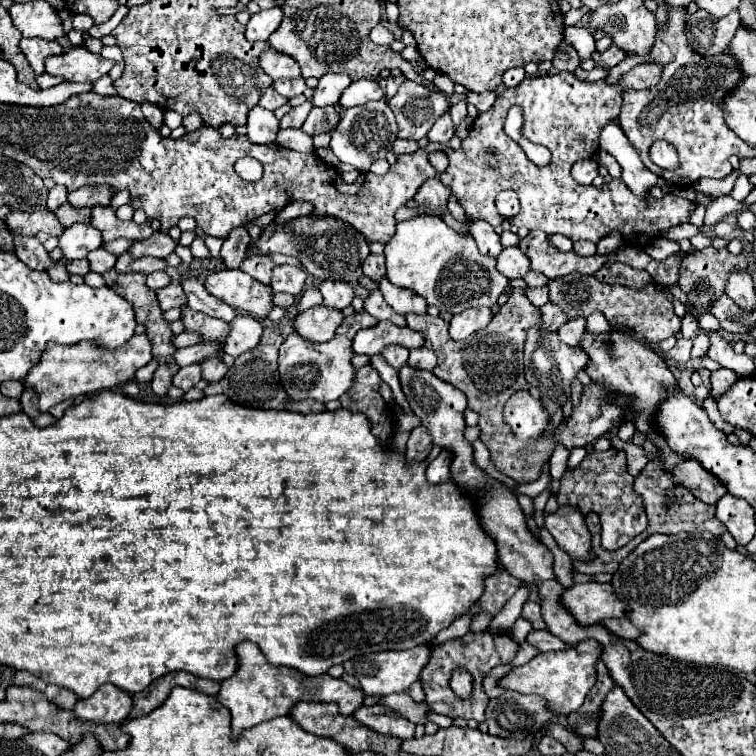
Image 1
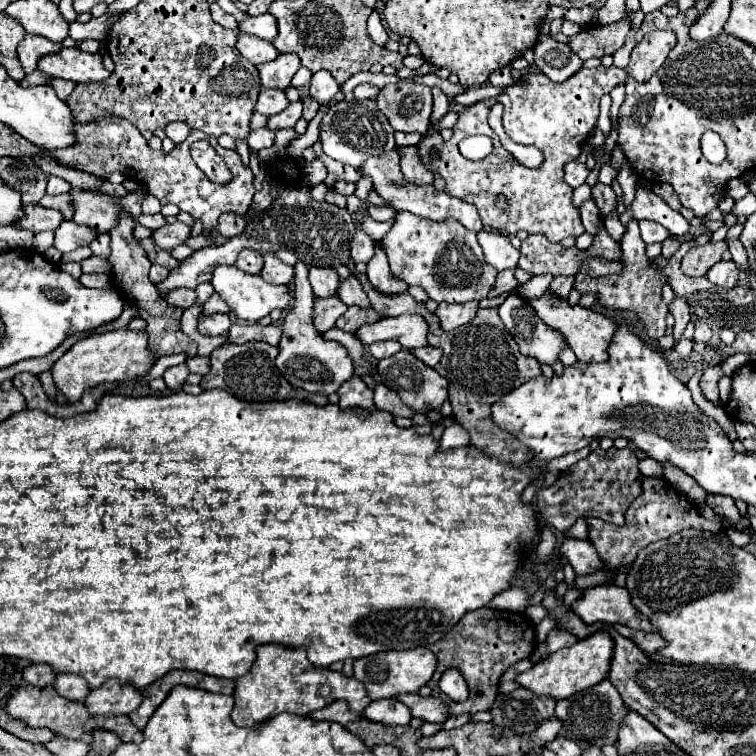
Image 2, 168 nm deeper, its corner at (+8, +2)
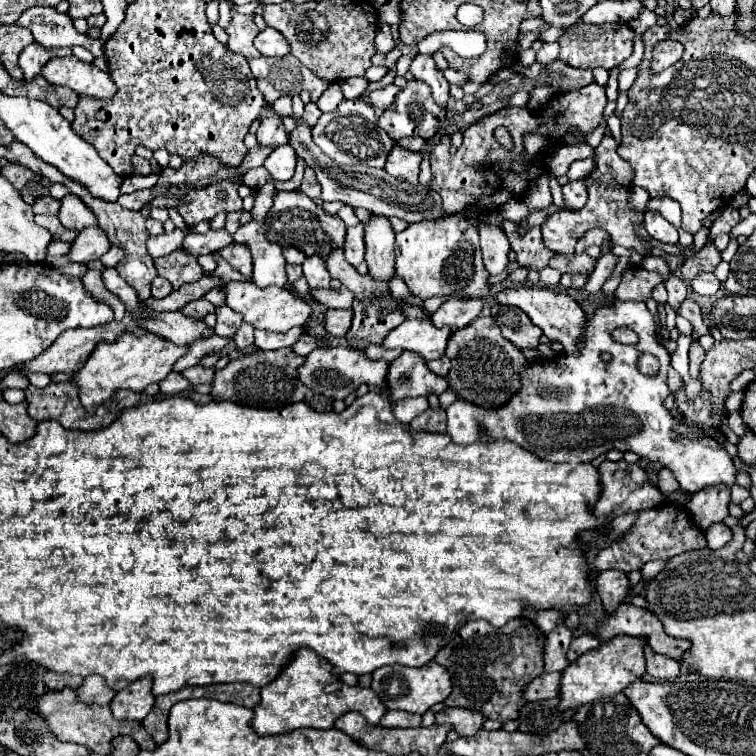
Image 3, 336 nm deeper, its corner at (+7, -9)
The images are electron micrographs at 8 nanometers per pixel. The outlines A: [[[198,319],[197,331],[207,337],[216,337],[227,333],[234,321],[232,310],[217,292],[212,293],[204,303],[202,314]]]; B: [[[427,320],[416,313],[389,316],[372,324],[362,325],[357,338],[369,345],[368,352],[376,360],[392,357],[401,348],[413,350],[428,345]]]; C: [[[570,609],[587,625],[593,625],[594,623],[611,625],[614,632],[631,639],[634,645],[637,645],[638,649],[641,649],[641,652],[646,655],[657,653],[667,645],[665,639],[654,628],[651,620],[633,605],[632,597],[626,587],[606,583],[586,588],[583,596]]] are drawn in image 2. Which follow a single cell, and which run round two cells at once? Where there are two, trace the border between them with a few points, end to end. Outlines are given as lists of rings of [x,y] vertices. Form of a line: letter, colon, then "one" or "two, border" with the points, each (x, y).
A: two, border (202, 314), (217, 312), (232, 316)
B: two, border (369, 345), (375, 340), (393, 338), (402, 347)
C: two, border (611, 625), (619, 623), (630, 628), (657, 633)

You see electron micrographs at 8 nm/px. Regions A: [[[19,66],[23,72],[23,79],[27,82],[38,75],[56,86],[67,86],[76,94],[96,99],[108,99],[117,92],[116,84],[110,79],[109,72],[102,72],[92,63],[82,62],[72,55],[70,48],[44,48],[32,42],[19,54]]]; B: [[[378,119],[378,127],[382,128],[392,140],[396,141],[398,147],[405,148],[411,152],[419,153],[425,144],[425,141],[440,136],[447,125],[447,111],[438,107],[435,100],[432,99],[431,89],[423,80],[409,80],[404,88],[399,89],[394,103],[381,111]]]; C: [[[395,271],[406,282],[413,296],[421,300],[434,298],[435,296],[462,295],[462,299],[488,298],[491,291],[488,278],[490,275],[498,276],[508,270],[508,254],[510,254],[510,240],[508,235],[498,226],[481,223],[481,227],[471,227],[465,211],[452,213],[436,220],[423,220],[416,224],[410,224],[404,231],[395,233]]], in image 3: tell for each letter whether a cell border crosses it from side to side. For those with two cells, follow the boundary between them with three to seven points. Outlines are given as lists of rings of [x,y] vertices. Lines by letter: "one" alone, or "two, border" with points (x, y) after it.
A: two, border (71, 55), (51, 58), (41, 68), (41, 74)
B: two, border (425, 140), (422, 137), (415, 136), (401, 137), (396, 141)
C: two, border (478, 228), (481, 258), (485, 269), (490, 274)

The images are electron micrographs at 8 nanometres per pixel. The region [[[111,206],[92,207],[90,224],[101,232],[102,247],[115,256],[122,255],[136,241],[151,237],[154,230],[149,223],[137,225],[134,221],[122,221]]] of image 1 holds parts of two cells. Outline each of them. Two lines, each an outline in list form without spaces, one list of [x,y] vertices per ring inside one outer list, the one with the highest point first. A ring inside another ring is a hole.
[[[111,206],[92,207],[90,224],[101,232],[104,242],[110,242],[119,237],[136,242],[148,239],[153,234],[154,230],[149,223],[137,225],[131,220],[122,221],[115,213]]]
[[[119,237],[118,239],[114,239],[110,242],[103,242],[101,246],[106,251],[109,251],[110,253],[113,253],[115,256],[118,257],[119,255],[125,253],[133,243],[133,241],[129,241],[124,237]]]

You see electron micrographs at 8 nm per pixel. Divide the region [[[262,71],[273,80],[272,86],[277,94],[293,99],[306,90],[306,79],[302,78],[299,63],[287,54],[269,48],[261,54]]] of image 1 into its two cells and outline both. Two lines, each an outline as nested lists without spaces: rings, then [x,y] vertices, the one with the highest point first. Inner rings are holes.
[[[269,48],[261,54],[260,64],[262,71],[275,81],[302,78],[299,63],[287,54],[278,53]]]
[[[306,79],[278,80],[273,82],[272,86],[274,87],[274,90],[277,91],[277,94],[286,97],[287,100],[291,100],[293,97],[302,95],[303,91],[306,90]]]

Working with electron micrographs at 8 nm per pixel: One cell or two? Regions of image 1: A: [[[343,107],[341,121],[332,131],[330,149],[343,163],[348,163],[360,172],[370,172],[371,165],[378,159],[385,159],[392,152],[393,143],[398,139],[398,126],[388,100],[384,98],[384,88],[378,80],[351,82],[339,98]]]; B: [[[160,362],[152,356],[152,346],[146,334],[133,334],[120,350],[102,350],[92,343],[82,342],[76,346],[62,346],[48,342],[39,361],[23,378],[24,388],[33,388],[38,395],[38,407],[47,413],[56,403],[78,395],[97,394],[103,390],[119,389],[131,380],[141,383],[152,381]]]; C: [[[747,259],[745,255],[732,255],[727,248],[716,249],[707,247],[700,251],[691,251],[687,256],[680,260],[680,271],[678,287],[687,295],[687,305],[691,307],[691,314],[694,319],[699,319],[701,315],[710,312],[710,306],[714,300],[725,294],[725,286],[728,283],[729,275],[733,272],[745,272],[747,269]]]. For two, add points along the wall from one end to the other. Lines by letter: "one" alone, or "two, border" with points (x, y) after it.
A: two, border (383, 98), (369, 100), (363, 104), (356, 104), (343, 110)
B: two, border (153, 357), (134, 373), (134, 379)
C: one

